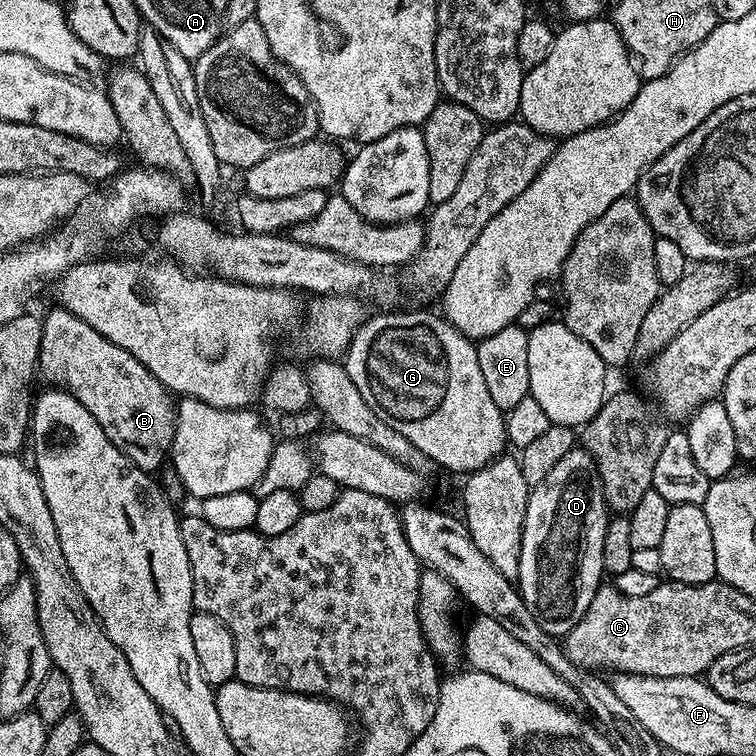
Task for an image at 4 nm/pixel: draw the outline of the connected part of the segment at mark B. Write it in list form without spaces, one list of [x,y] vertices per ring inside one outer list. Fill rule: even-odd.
[[[59,306],[53,309],[42,320],[38,372],[49,380],[49,385],[63,388],[74,398],[78,398],[78,402],[82,402],[82,406],[86,406],[86,410],[94,414],[98,426],[106,430],[106,438],[110,438],[110,442],[114,442],[114,446],[118,446],[118,450],[122,450],[126,458],[130,458],[130,462],[149,474],[155,473],[155,468],[163,469],[172,447],[172,439],[176,436],[176,404],[173,393],[164,388],[162,382],[158,382],[158,378],[154,378],[154,374],[150,374],[150,370],[146,370],[146,366],[138,362],[138,358],[134,358],[134,354],[102,338],[102,334],[98,334],[94,326],[86,326],[86,322],[78,318],[78,314],[70,314],[70,310]]]

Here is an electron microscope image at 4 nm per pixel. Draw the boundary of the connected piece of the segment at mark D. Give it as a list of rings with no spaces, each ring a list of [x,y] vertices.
[[[582,446],[572,448],[570,454],[561,458],[558,466],[546,474],[543,482],[535,485],[528,493],[518,587],[520,596],[526,602],[530,614],[534,614],[538,626],[542,626],[542,630],[549,632],[553,638],[563,638],[578,623],[582,614],[586,614],[586,606],[590,606],[590,598],[594,598],[601,586],[605,575],[602,546],[609,519],[610,509],[604,500],[598,466]]]

